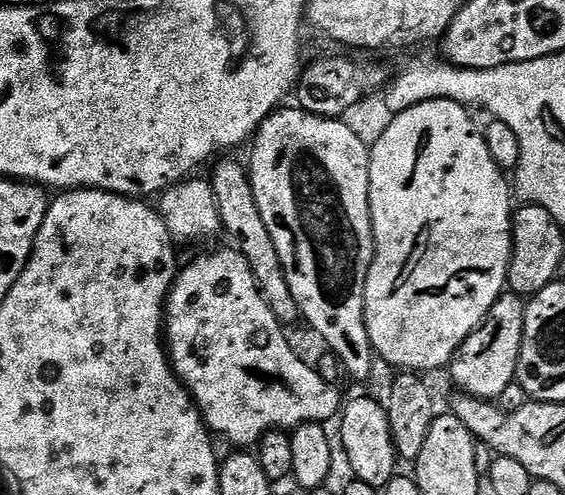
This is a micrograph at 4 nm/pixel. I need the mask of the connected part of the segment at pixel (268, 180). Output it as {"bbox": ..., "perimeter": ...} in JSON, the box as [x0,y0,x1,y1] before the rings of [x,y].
{"bbox":[250,107,377,380],"perimeter":[[[280,107],[269,117],[250,141],[250,182],[253,197],[265,228],[284,268],[289,290],[299,307],[306,327],[321,334],[328,349],[342,364],[342,371],[355,380],[367,380],[377,365],[365,326],[365,278],[375,253],[371,233],[369,166],[371,154],[342,118],[317,116],[302,107]]]}

